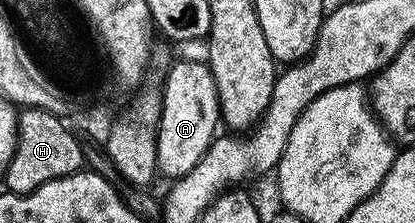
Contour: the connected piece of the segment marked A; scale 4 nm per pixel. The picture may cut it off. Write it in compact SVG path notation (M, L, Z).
M181 60L170 68L161 95L156 140L157 171L164 178L176 180L194 168L218 133L217 126L221 122L218 92L213 74L204 61Z

